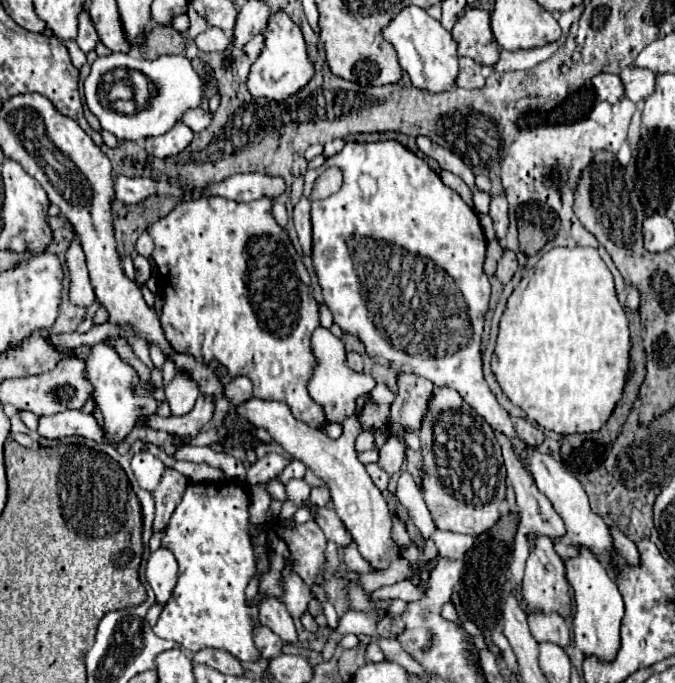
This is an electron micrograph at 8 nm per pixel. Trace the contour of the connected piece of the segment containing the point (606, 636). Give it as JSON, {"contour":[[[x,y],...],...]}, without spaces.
{"contour":[[[580,548],[578,558],[566,560],[566,578],[574,590],[572,640],[576,648],[582,650],[584,656],[594,656],[600,662],[612,662],[620,650],[620,622],[624,616],[624,602],[616,582],[586,548]]]}

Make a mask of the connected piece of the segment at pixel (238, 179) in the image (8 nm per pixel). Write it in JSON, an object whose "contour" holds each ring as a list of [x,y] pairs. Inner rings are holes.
{"contour":[[[258,172],[236,174],[224,180],[224,184],[216,184],[216,188],[208,188],[210,196],[222,196],[228,200],[252,202],[258,198],[278,198],[286,190],[282,176],[262,176]]]}

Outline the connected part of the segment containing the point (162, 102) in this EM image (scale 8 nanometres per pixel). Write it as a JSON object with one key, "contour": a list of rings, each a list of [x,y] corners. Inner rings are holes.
{"contour":[[[108,54],[108,56],[98,56],[96,62],[92,64],[92,72],[90,76],[86,78],[84,82],[84,94],[86,94],[86,104],[88,108],[92,110],[92,114],[100,120],[100,126],[108,132],[112,132],[118,140],[130,140],[130,142],[140,142],[140,140],[146,140],[150,136],[160,136],[164,132],[168,132],[180,118],[184,112],[192,110],[192,108],[198,108],[202,104],[202,98],[204,98],[204,82],[202,78],[198,76],[198,72],[192,68],[190,60],[184,56],[184,54],[176,54],[176,56],[160,56],[156,60],[146,60],[146,58],[138,58],[134,54]],[[118,66],[124,66],[124,68],[132,68],[132,70],[140,70],[144,72],[152,82],[154,86],[158,86],[158,92],[154,96],[154,100],[150,102],[150,106],[146,110],[140,110],[132,116],[126,116],[126,114],[120,114],[120,112],[114,112],[110,108],[104,108],[98,100],[98,86],[100,86],[100,80],[102,76],[108,72],[108,70],[114,70]]]}

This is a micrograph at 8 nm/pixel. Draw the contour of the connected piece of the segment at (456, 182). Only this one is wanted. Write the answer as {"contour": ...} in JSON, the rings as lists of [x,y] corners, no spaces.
{"contour":[[[440,172],[440,178],[444,180],[444,184],[446,184],[446,186],[450,186],[454,192],[458,192],[458,194],[460,194],[460,198],[462,198],[470,208],[474,208],[470,188],[462,182],[462,178],[458,178],[458,176],[456,176],[456,174],[452,174],[452,172]]]}

